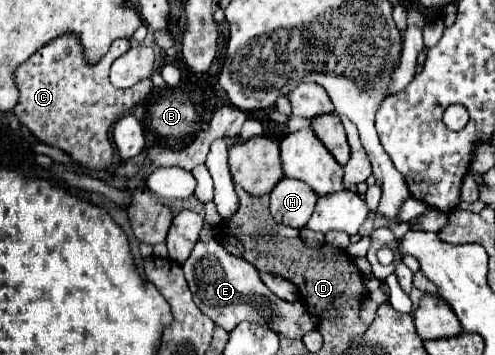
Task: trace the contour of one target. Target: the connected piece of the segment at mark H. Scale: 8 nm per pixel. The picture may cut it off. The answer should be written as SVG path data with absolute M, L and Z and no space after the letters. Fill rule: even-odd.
M283 177L271 191L271 215L289 227L305 227L317 203L317 193L299 179Z

